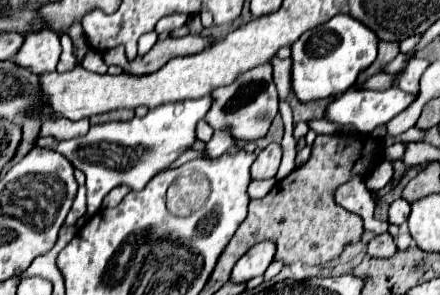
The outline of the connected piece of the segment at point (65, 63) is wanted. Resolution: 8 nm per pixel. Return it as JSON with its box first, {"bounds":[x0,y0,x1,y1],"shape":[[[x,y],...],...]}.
{"bounds":[56,34,76,72],"shape":[[[66,34],[60,38],[60,42],[62,42],[62,54],[60,54],[60,60],[58,60],[56,70],[58,72],[68,72],[68,70],[72,70],[76,66],[74,46],[72,46],[72,40]]]}

